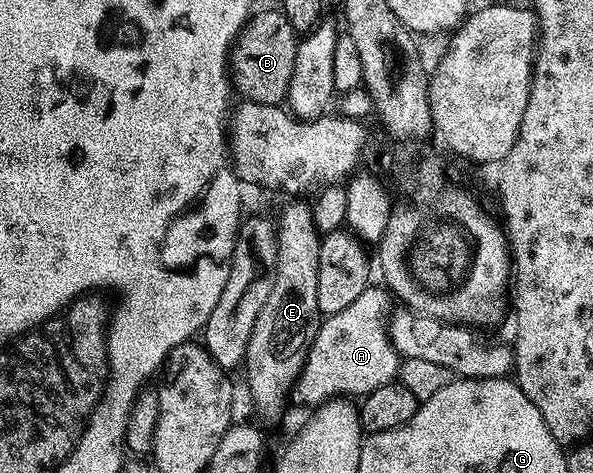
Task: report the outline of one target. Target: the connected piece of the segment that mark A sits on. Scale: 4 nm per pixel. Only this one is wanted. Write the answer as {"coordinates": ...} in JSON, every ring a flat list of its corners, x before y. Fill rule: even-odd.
{"coordinates":[[379,288,364,289,350,307,321,320,304,366,290,389,291,399,319,407,333,399,363,399,370,391,397,380,402,358,392,345,388,325,394,301,387,288]]}

